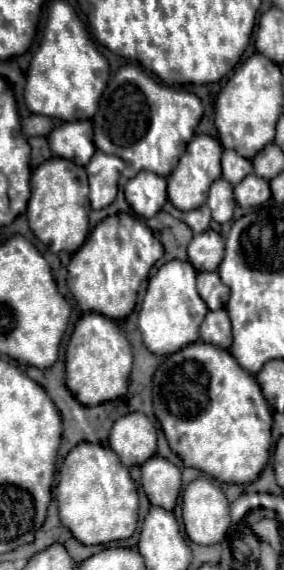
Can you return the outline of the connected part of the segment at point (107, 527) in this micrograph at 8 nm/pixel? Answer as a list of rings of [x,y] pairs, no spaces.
[[[79,443],[65,457],[55,489],[59,519],[83,545],[103,545],[129,539],[137,527],[137,489],[129,471],[121,465],[113,449],[93,443]]]

